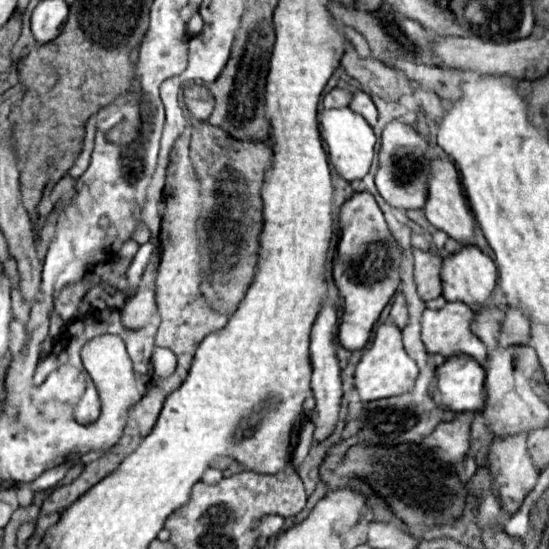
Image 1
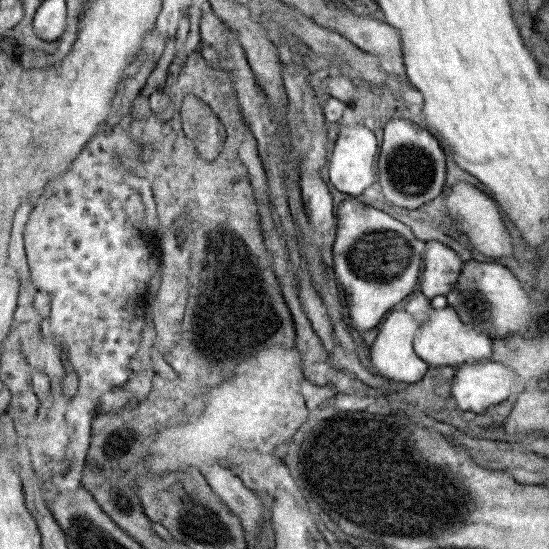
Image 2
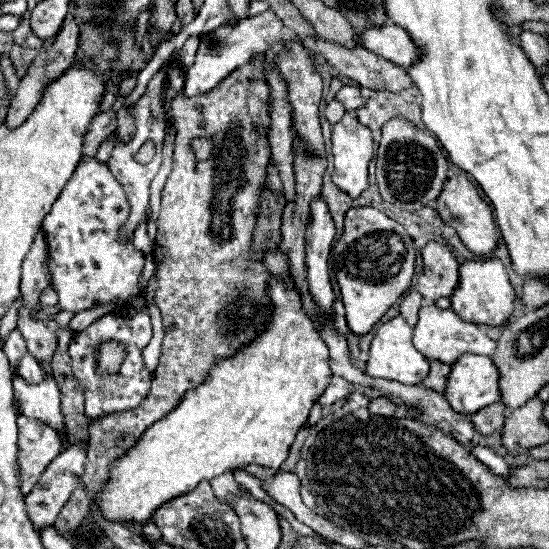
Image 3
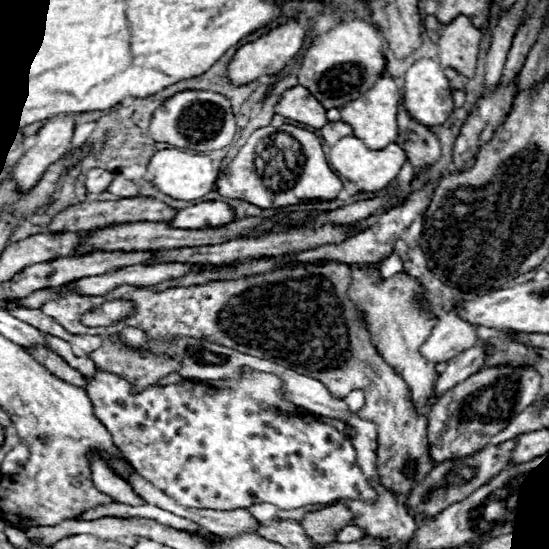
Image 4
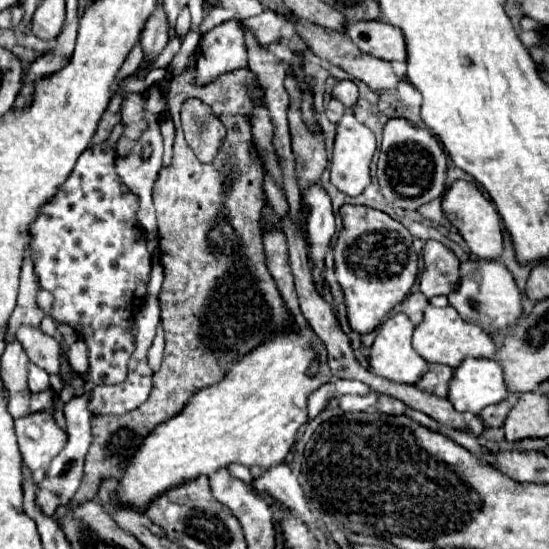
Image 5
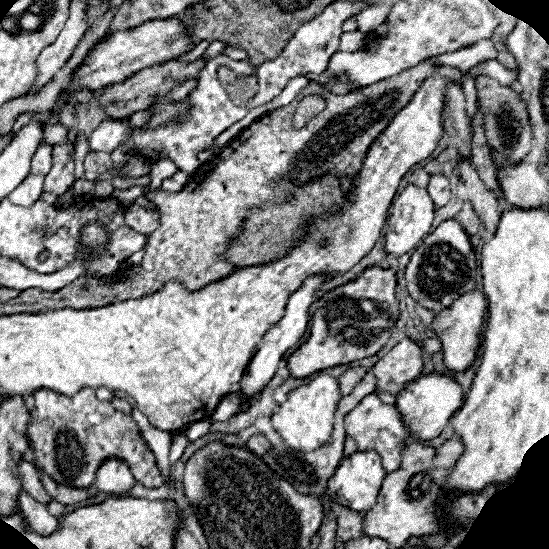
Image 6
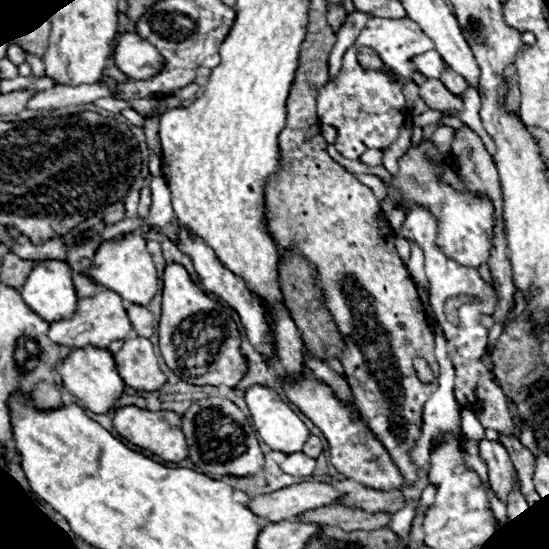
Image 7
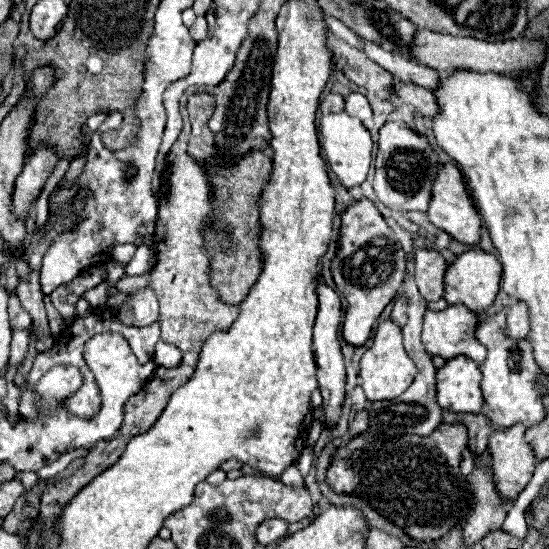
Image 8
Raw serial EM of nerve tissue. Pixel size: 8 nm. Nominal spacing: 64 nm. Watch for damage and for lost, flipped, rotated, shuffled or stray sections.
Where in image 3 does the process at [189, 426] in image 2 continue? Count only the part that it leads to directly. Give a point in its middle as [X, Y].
[249, 411]

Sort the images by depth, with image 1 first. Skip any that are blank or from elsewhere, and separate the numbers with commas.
1, 8, 6, 7, 3, 5, 2, 4

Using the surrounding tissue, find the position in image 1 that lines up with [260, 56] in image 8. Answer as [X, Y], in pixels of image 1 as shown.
[256, 51]

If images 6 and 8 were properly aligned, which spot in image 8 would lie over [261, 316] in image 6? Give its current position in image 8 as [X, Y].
[298, 315]

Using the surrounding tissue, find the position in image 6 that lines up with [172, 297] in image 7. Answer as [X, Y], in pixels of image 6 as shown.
[323, 358]

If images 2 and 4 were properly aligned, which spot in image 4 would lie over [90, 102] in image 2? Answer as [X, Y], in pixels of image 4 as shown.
[70, 415]

